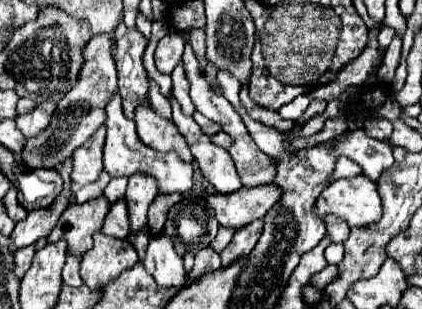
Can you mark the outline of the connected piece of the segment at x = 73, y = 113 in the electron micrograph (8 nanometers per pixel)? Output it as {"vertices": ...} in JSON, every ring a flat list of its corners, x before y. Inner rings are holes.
{"vertices":[[98,34,88,40,84,46,84,64,78,74,78,82,74,90,66,92,64,98,58,102,56,112,50,120,50,126,34,136,28,138,24,144,24,150,20,154,24,170,36,170,36,168,56,168,66,158,72,156,72,152,82,146,106,120,104,106,110,100,110,96,118,90,116,84,116,66,112,60,112,34]]}

